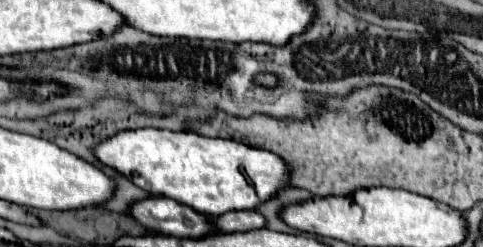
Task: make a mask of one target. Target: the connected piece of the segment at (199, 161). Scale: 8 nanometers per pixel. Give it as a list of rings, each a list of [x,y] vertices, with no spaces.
[[[137,128],[137,130],[121,130],[113,138],[107,138],[93,150],[93,154],[109,168],[115,168],[127,180],[131,180],[141,190],[147,190],[153,196],[167,196],[201,214],[223,214],[229,210],[253,210],[263,200],[275,196],[275,192],[287,186],[287,166],[285,162],[261,148],[245,146],[235,140],[223,138],[207,138],[195,132],[173,132],[161,128]]]

